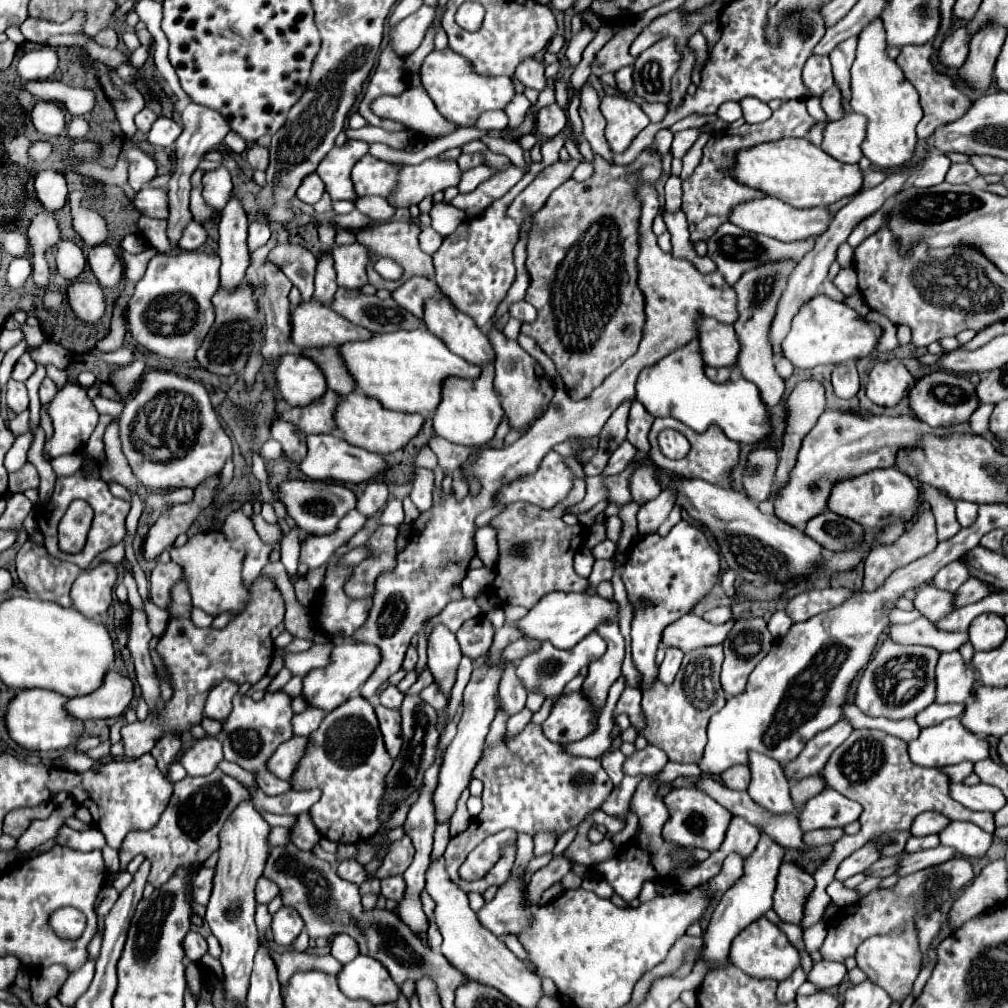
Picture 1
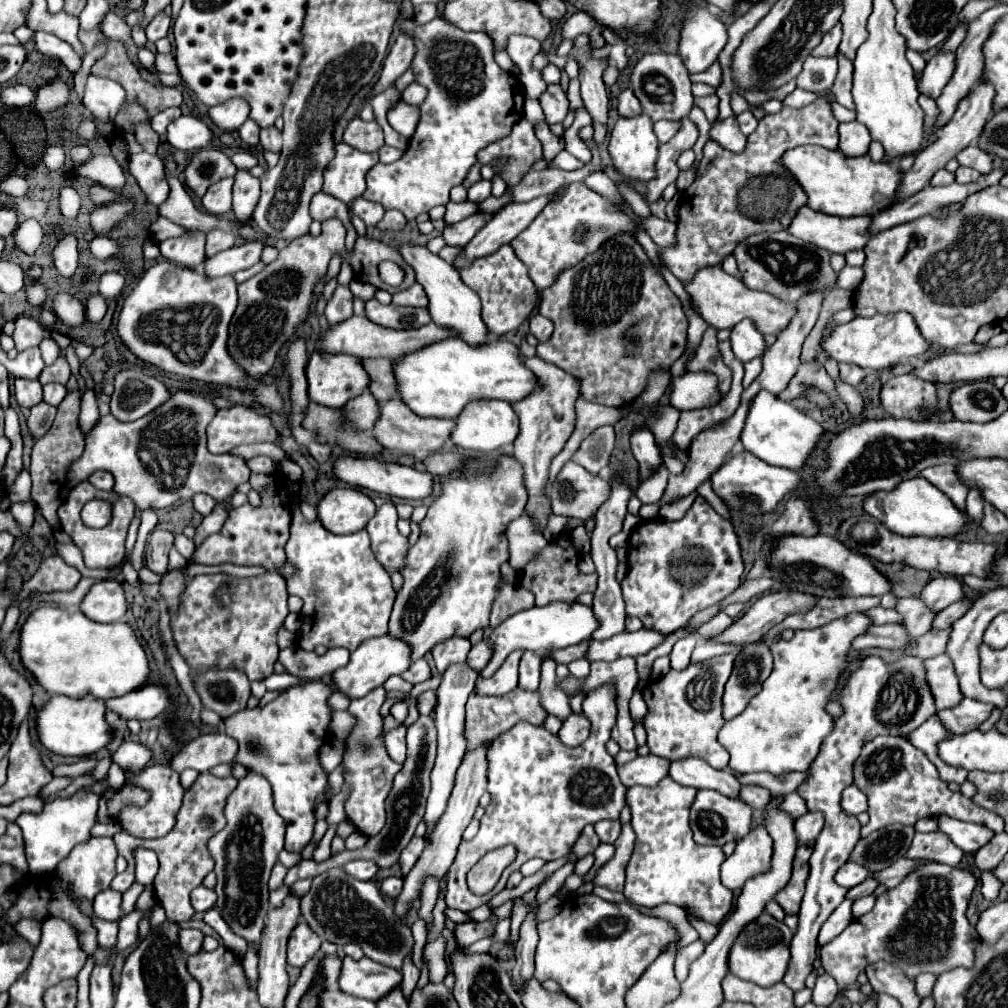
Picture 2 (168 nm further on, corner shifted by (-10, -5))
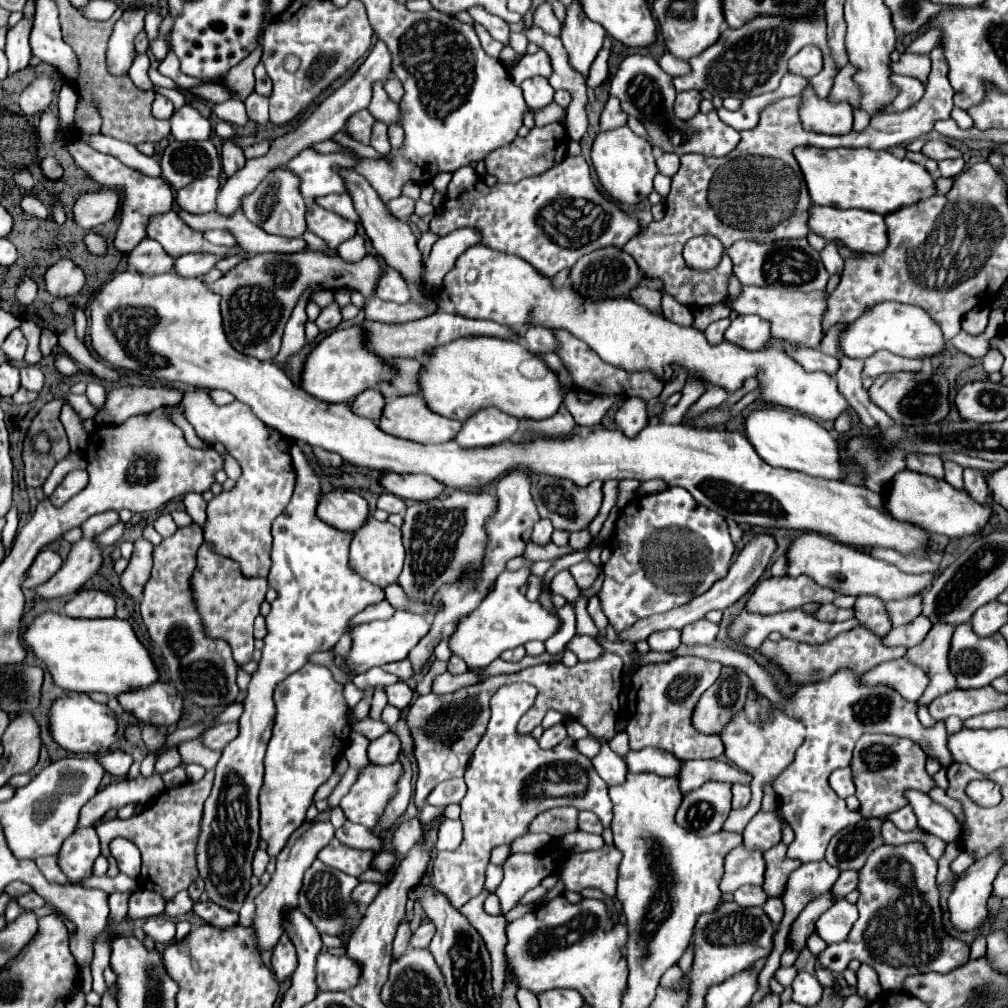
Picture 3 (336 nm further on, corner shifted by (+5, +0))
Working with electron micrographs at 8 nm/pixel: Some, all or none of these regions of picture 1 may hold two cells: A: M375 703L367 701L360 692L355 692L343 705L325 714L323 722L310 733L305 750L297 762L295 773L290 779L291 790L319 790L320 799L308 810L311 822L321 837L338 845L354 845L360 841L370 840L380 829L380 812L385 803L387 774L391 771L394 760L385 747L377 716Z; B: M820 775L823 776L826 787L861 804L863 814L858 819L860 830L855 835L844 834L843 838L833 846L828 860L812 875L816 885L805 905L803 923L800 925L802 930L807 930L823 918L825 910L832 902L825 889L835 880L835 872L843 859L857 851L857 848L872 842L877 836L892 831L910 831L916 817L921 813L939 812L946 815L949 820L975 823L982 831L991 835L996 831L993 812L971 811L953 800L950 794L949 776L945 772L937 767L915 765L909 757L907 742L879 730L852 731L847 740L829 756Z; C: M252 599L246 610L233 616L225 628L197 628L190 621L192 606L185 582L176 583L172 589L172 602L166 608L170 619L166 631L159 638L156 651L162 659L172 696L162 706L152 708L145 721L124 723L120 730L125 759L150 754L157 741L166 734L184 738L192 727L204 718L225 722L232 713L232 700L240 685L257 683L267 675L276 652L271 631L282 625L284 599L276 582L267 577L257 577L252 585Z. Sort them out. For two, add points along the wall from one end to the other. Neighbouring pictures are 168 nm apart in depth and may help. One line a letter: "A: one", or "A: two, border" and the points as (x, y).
A: one
B: one
C: two, border (239, 685), (229, 680), (219, 682), (206, 696), (203, 708), (204, 717)

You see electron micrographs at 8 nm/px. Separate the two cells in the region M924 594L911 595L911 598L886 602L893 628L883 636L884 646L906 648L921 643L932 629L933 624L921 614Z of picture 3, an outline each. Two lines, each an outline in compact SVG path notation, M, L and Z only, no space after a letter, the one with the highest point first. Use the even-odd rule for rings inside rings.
M924 594L911 595L911 598L892 600L886 602L886 609L889 613L893 627L911 623L918 615L921 615L923 608Z
M924 614L918 615L911 623L893 627L886 636L883 636L884 646L903 646L906 648L916 646L917 643L924 640L932 627L933 624L925 618Z

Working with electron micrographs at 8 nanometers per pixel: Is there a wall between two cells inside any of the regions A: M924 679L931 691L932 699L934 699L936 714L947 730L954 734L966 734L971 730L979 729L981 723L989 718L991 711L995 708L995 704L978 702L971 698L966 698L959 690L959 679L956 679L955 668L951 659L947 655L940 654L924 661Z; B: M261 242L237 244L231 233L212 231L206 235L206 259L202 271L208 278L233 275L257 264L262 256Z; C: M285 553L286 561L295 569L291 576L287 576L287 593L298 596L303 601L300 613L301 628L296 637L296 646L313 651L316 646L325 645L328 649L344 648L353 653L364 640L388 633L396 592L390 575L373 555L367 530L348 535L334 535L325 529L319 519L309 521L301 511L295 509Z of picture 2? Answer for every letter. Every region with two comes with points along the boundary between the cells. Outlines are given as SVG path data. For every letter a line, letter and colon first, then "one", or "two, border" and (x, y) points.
A: two, border (964, 697), (955, 705), (936, 711)
B: two, border (237, 244), (221, 250), (206, 257)
C: one

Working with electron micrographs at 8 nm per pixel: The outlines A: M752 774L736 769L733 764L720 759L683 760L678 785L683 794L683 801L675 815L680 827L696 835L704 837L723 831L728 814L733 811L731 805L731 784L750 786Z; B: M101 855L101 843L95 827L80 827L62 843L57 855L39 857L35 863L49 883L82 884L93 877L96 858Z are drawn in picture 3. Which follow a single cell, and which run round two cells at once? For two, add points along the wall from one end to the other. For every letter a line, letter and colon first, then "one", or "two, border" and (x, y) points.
A: two, border (730, 784), (728, 782), (710, 780), (683, 794)
B: two, border (57, 855), (56, 863), (69, 883)

